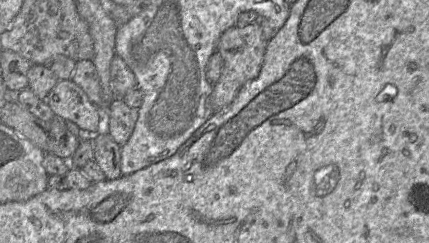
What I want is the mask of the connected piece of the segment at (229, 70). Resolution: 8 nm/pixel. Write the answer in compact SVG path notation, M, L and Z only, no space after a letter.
M259 22L250 23L244 27L230 27L221 35L217 51L223 59L223 69L218 81L213 85L210 102L214 112L218 112L232 103L241 87L256 78L261 70L268 40L263 36Z

